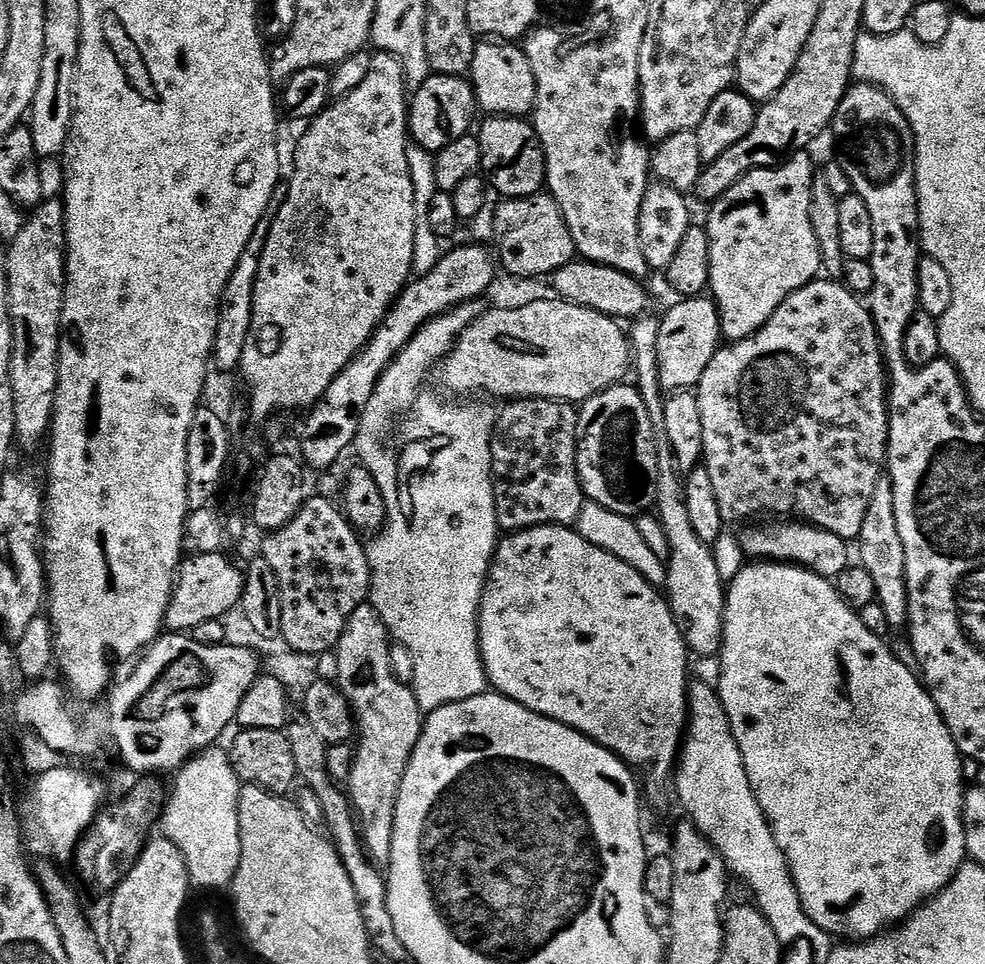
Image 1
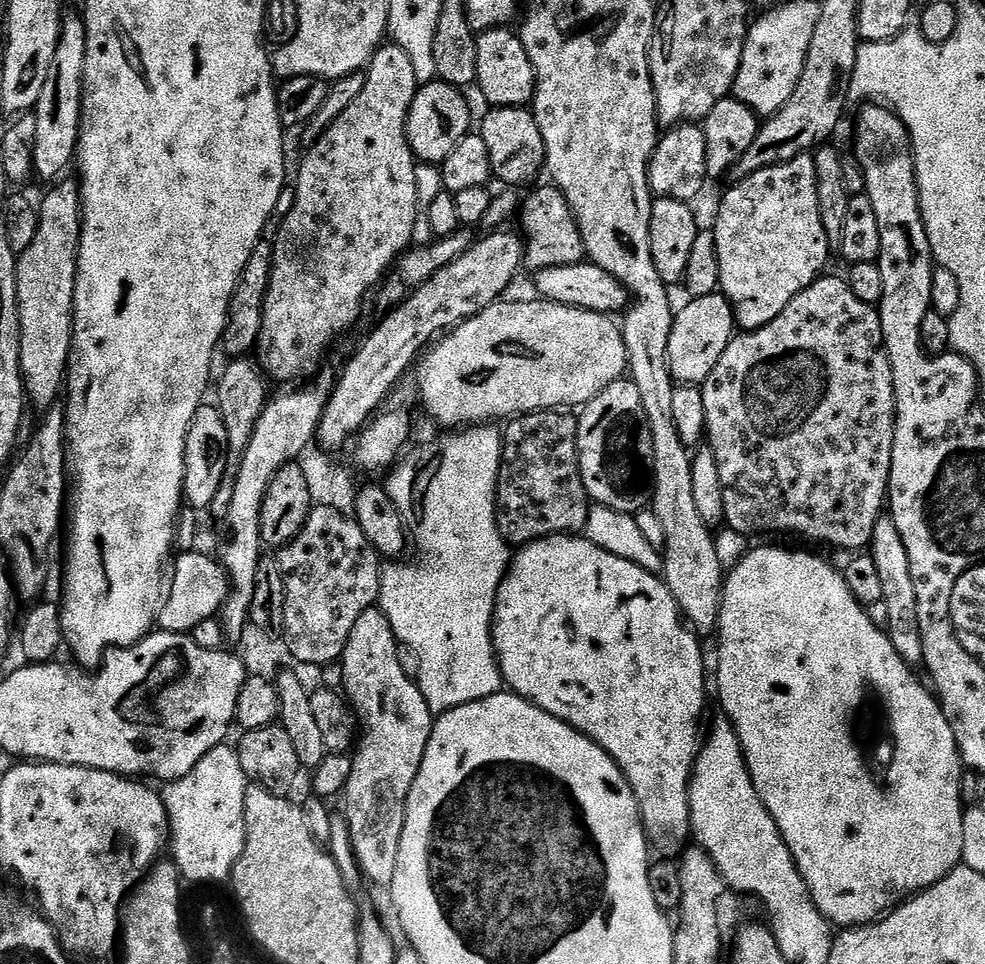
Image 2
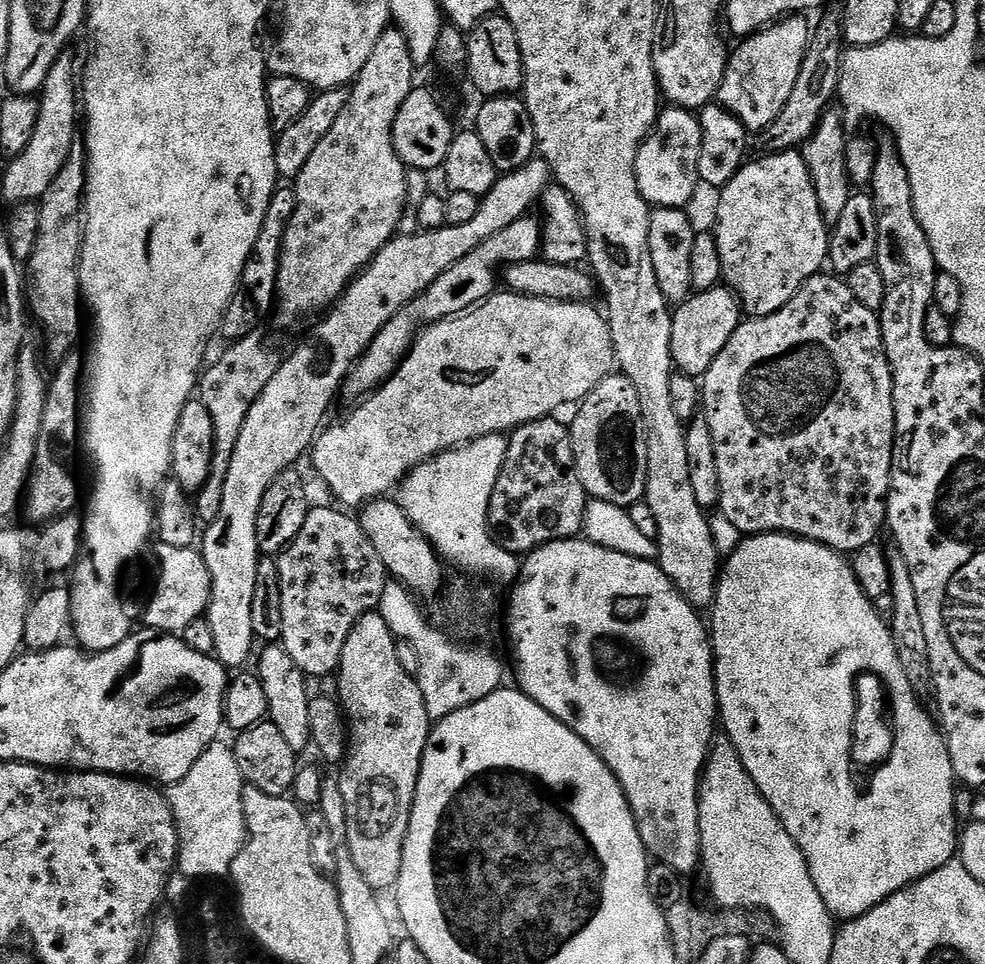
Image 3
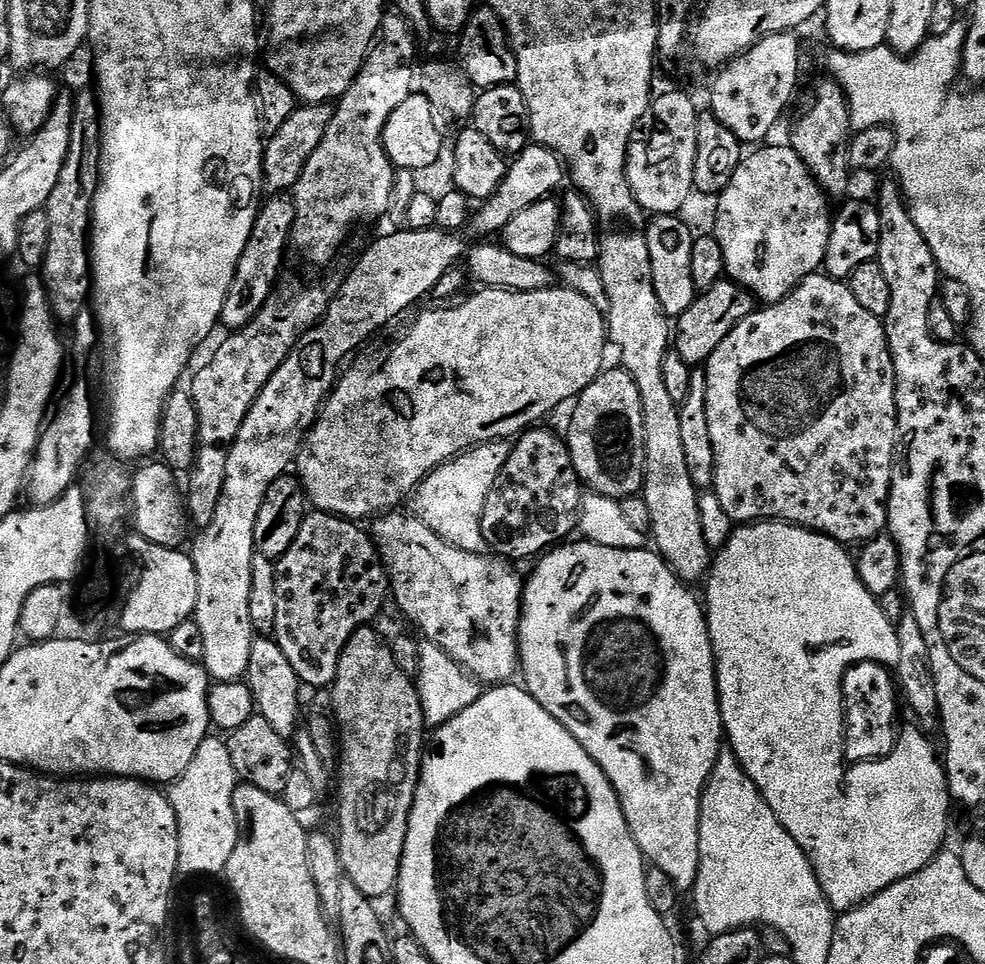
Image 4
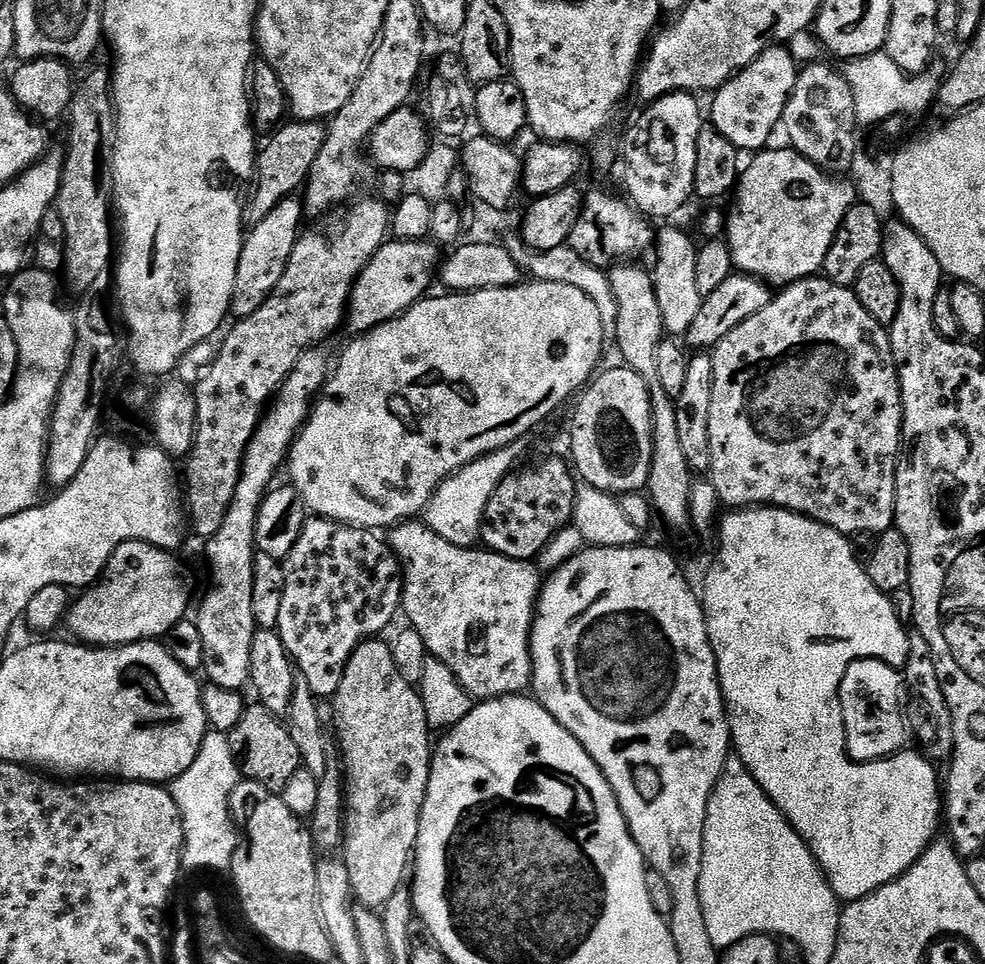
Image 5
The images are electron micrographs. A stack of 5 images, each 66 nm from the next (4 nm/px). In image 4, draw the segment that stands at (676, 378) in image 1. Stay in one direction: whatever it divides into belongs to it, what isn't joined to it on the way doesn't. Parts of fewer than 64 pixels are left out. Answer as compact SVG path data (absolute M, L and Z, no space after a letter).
M725 278L719 280L710 290L699 293L696 301L674 324L674 351L690 366L707 365L708 359L722 346L722 338L742 322L754 310L754 297L740 284L733 284Z

